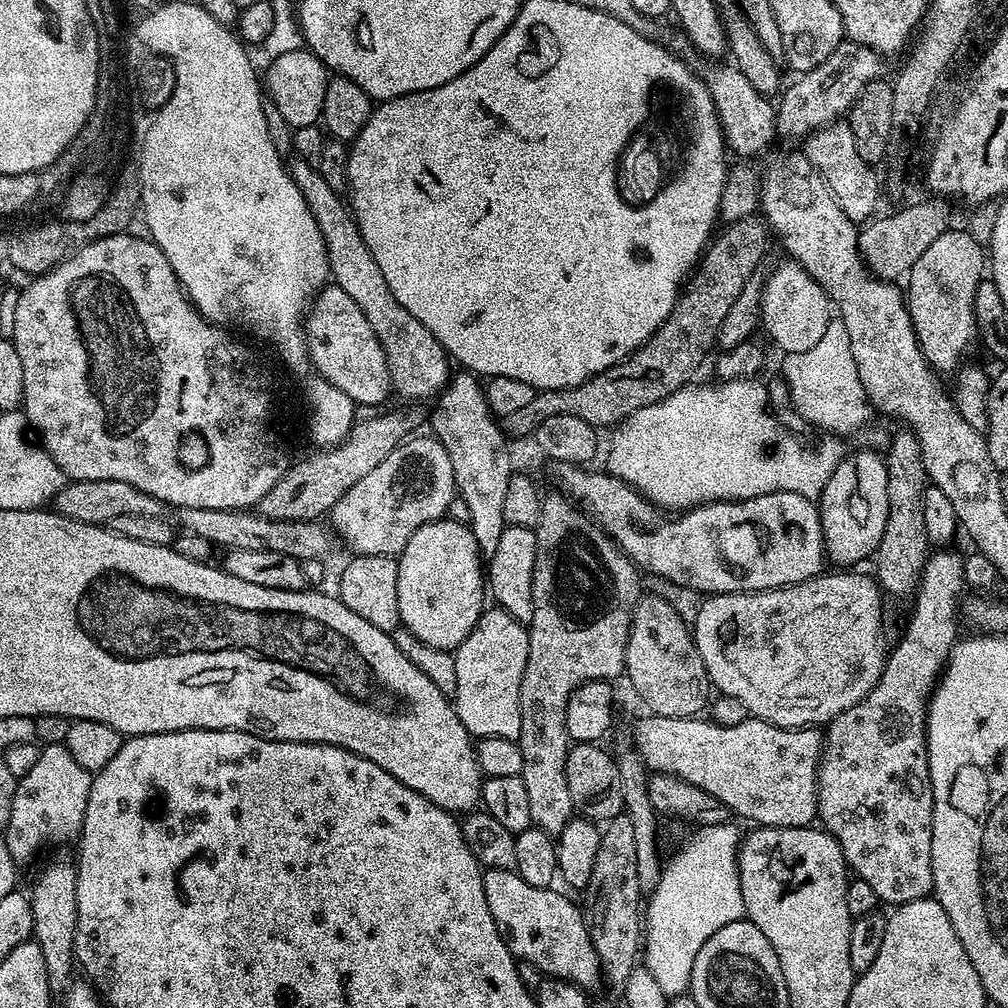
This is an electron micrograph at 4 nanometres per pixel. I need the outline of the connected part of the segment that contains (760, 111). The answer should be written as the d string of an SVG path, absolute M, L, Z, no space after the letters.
M731 63L720 64L708 73L703 73L702 79L708 85L710 94L714 98L716 113L720 125L724 128L724 139L727 147L737 157L752 158L759 152L764 152L772 144L772 139L777 139L778 125L776 123L776 108L773 101L767 96L758 94L754 86L750 86L746 74L742 74Z

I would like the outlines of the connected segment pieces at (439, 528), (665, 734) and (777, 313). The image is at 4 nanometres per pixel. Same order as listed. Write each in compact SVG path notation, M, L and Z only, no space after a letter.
M451 518L430 522L414 530L396 565L401 625L408 628L414 638L422 638L426 646L434 646L438 650L452 652L466 642L486 607L482 553L471 528Z
M648 714L645 717L645 720L637 722L636 740L634 739L634 746L638 750L641 759L644 760L645 769L651 770L653 773L665 772L667 776L676 776L679 780L685 780L702 790L706 790L706 794L714 794L714 798L718 798L718 802L726 805L733 817L741 816L744 820L753 820L751 823L756 826L765 828L807 828L817 819L816 779L820 769L820 752L824 748L824 738L819 727L780 728L776 724L755 718L749 718L734 726L726 726L717 724L708 718L693 718L690 716L674 718L673 716L653 716Z
M785 259L785 264L780 264L768 276L768 281L763 281L760 289L760 322L763 331L768 331L768 336L781 348L781 353L801 352L810 350L826 334L826 326L834 319L834 305L832 300L824 292L824 288L808 271L795 260Z

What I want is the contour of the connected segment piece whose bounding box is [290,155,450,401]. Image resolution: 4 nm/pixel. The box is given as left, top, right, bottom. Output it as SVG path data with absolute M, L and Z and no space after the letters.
M293 155L291 159L292 178L296 181L298 190L302 190L302 198L306 198L314 214L314 220L322 230L331 279L342 290L346 290L350 298L354 298L358 310L366 314L366 322L370 322L374 334L378 334L382 350L386 354L386 362L390 366L393 389L397 393L401 392L408 400L431 401L439 397L450 379L448 353L436 341L434 334L430 334L430 330L426 330L426 326L422 326L422 322L418 322L418 318L414 318L414 314L410 314L410 310L406 310L406 306L402 306L402 302L398 302L398 298L390 294L390 286L386 286L386 278L382 278L378 262L374 262L366 242L360 237L360 231L349 207L345 201L344 204L340 201L341 193L332 190L318 168L310 166L310 162L297 155Z

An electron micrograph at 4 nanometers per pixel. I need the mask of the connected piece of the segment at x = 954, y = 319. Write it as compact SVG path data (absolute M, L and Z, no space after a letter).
M949 230L938 234L930 246L926 246L922 258L914 262L914 266L908 271L906 277L906 303L908 313L912 319L912 325L916 330L916 337L920 342L920 348L924 352L928 364L937 373L955 373L961 367L964 355L968 347L977 339L977 326L975 320L975 292L978 290L980 281L986 276L986 252L967 230Z

